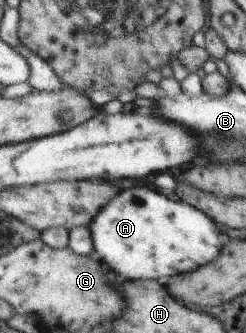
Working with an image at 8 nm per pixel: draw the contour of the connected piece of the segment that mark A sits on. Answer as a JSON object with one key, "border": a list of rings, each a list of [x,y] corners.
{"border":[[[154,188],[120,190],[98,212],[89,228],[94,255],[125,280],[157,280],[191,272],[212,263],[225,244],[217,222],[208,213]]]}

